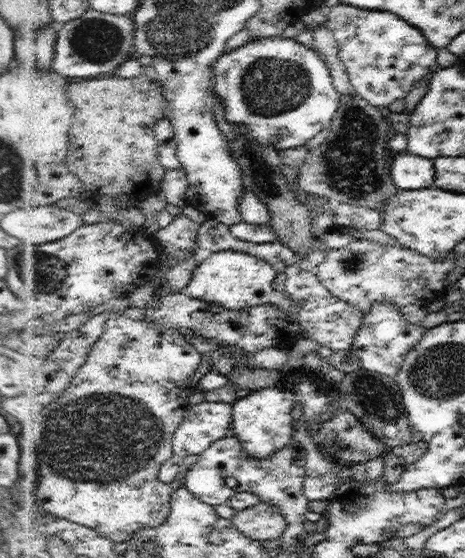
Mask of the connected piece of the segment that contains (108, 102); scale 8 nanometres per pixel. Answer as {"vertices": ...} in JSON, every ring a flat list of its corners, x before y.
{"vertices":[[142,73,137,78,125,78,106,75,99,79,77,79,79,83,71,85,71,99,77,106,75,121,70,135,72,146,68,158,71,169,78,173,84,186,90,192,96,190,99,195,109,195,116,199,127,194,135,203,145,201,150,195,163,193,163,180,169,169,161,163,161,140,158,137,158,122,166,117,166,96,149,75]]}

